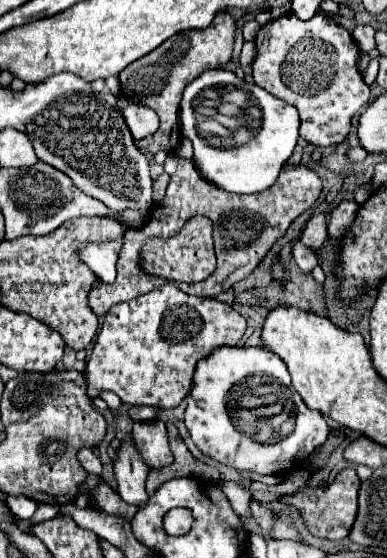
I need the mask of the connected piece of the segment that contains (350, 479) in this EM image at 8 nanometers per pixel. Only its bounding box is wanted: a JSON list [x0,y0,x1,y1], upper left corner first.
[280,467,360,541]

